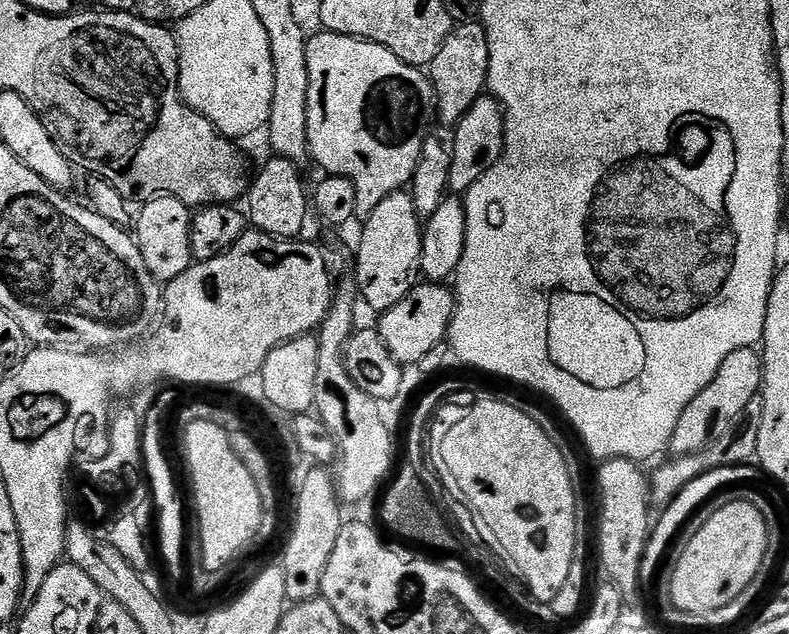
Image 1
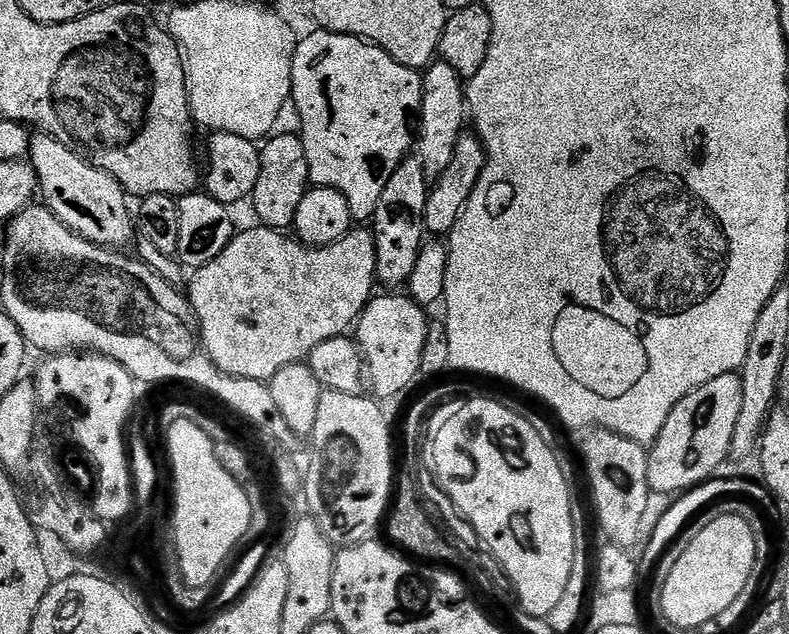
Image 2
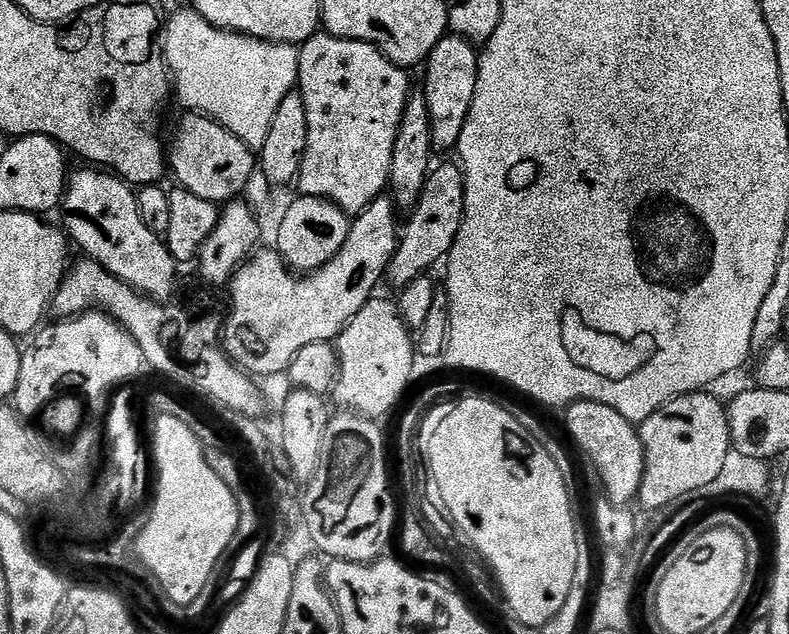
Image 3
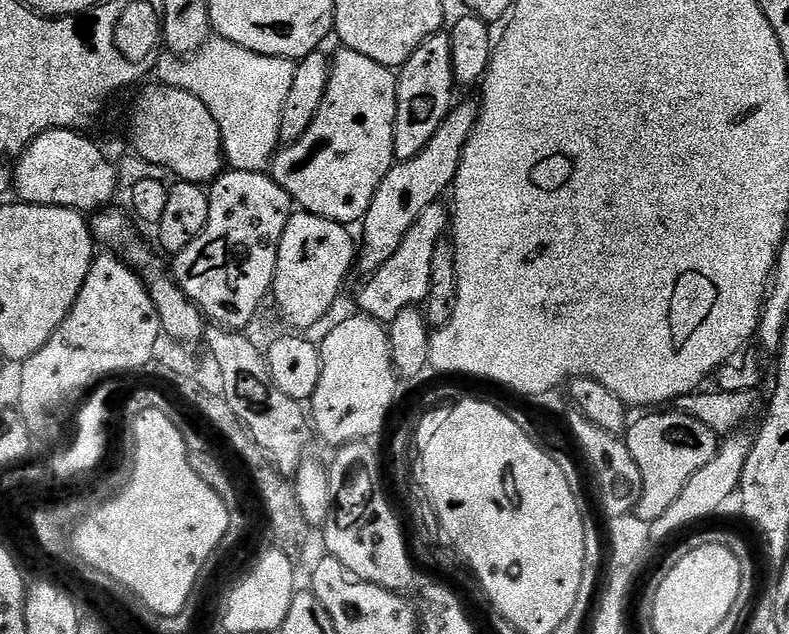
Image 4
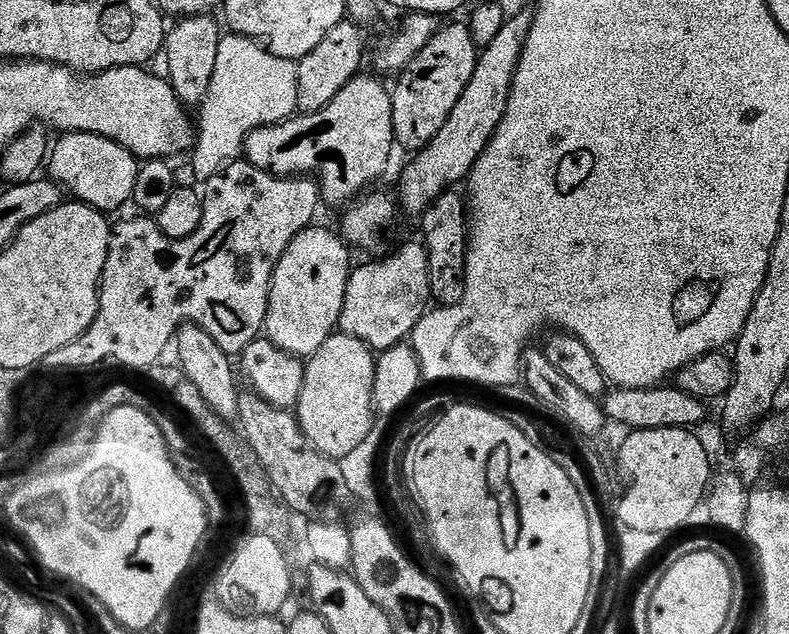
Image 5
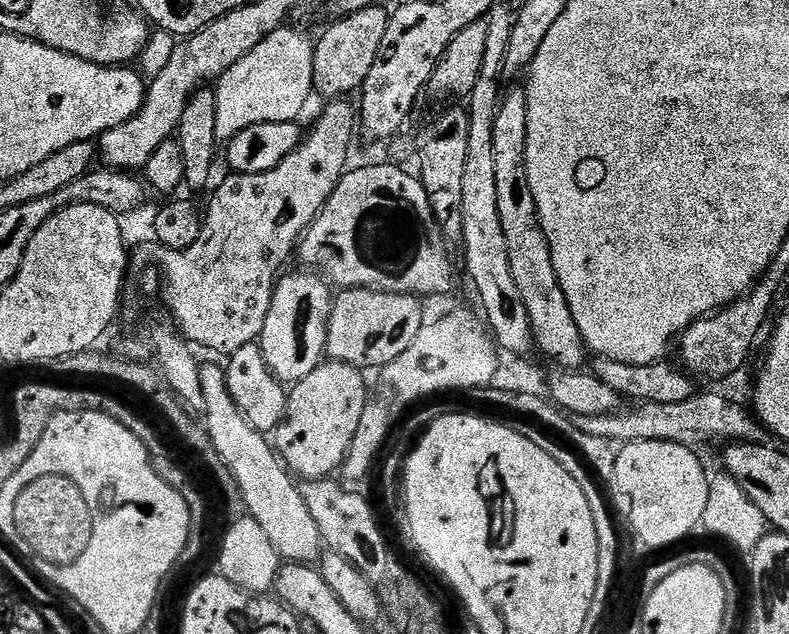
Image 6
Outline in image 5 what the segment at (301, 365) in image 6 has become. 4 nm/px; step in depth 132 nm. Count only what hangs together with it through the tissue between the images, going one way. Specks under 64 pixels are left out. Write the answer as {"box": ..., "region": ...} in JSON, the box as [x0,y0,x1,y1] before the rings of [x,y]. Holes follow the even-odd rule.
{"box":[264,226,350,358],"region":[[[319,226],[302,230],[302,234],[298,234],[294,242],[290,242],[290,246],[284,251],[272,275],[272,285],[268,295],[268,317],[264,319],[264,332],[267,339],[274,342],[274,346],[286,350],[291,356],[301,358],[313,356],[318,346],[322,346],[322,342],[326,342],[326,338],[330,338],[337,331],[346,298],[350,248],[337,233],[336,236],[330,229],[319,228]]]}

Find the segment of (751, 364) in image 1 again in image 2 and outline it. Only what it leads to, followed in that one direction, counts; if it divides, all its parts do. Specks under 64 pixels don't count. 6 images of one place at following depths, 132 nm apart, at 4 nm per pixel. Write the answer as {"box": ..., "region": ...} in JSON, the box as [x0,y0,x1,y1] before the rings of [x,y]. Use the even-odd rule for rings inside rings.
{"box":[648,372,742,494],"region":[[[734,372],[722,374],[722,378],[714,378],[714,382],[706,382],[706,386],[696,388],[686,398],[682,398],[682,402],[678,402],[678,406],[674,406],[674,410],[670,410],[670,418],[666,418],[666,426],[662,426],[662,434],[658,434],[658,438],[648,448],[648,487],[653,492],[661,492],[662,494],[683,494],[690,488],[695,488],[697,484],[703,484],[704,481],[713,479],[717,475],[716,472],[724,464],[724,459],[729,459],[732,451],[732,439],[734,438],[734,426],[738,426],[738,418],[742,414],[742,382],[739,375]]]}

